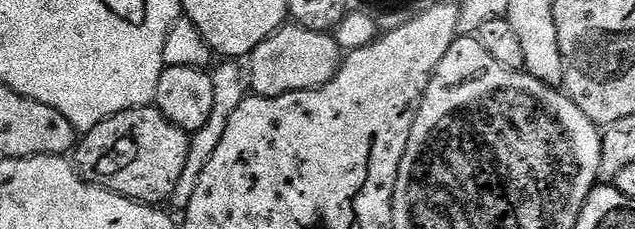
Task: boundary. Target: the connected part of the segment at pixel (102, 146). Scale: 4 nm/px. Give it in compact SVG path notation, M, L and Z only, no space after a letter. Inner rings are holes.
M159 108L124 110L91 132L85 133L76 145L76 167L79 173L95 172L110 180L110 191L139 200L142 204L162 206L169 201L187 163L190 136L180 126L168 122Z

